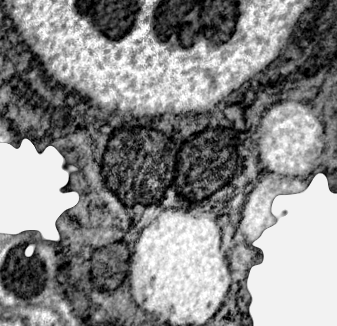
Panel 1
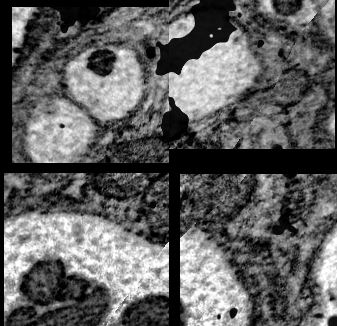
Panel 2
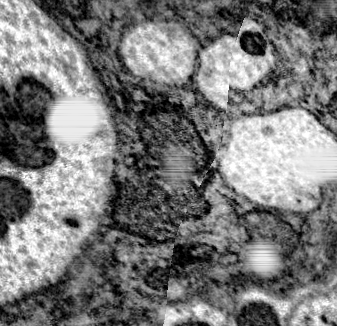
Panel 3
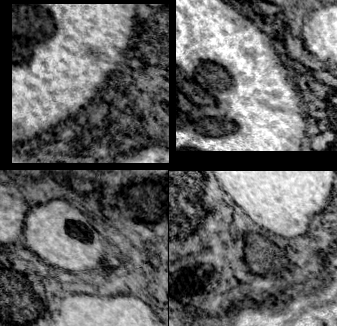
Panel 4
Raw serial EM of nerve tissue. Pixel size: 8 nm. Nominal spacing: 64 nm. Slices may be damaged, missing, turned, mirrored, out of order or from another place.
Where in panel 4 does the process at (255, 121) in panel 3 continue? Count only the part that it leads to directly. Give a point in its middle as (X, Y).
(274, 181)

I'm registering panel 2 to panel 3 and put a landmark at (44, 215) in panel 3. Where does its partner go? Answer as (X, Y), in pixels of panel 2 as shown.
(190, 287)

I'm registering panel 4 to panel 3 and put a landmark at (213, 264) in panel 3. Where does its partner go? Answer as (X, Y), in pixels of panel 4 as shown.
(206, 294)

